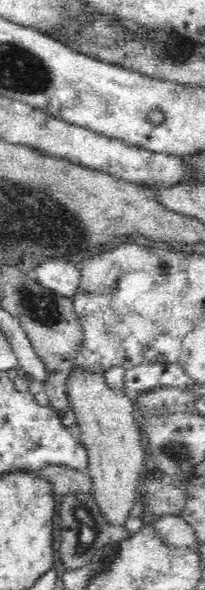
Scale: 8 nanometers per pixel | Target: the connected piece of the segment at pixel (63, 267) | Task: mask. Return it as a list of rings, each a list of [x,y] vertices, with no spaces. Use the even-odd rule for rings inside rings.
[[[44,259],[33,268],[33,274],[42,286],[67,298],[77,293],[81,277],[80,271],[68,259]]]

